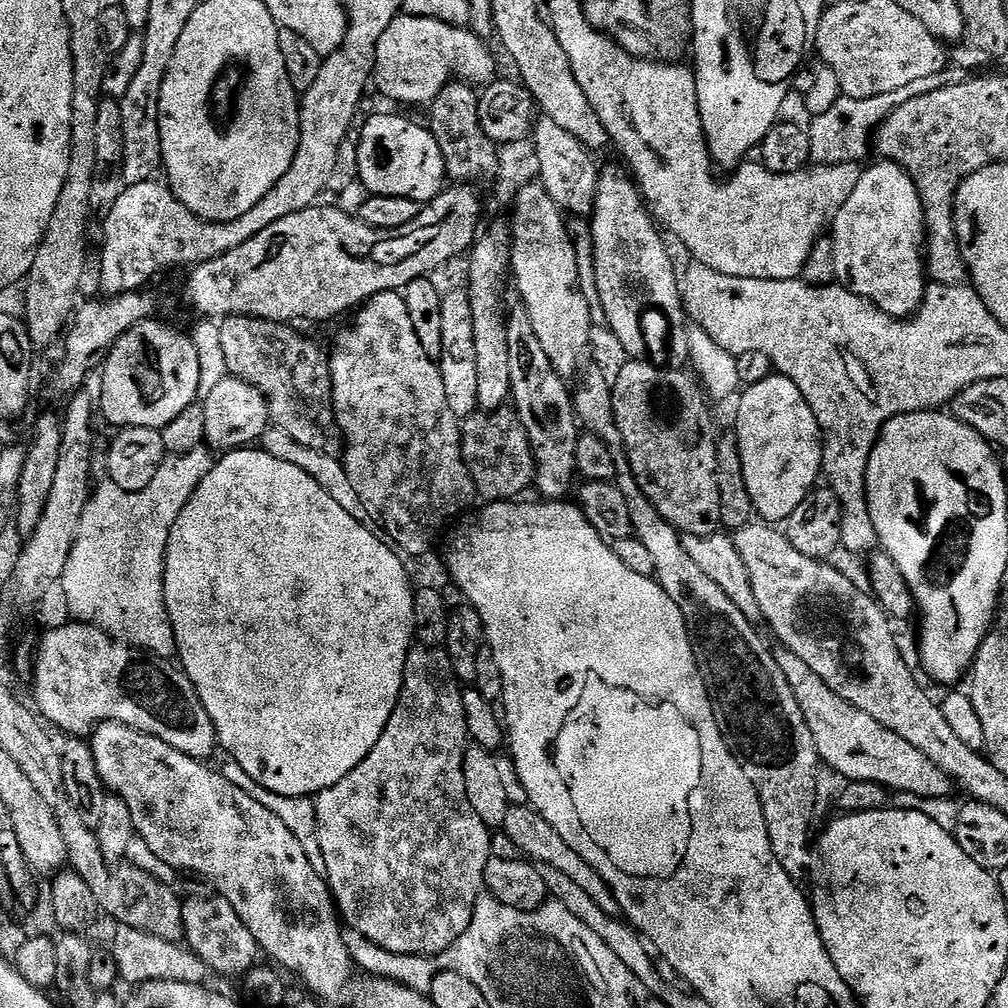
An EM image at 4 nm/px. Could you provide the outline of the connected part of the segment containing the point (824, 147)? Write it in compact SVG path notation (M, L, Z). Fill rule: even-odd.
M894 90L890 94L878 94L878 98L850 98L841 95L840 100L834 102L834 106L830 106L830 110L826 110L826 114L811 117L808 137L812 147L812 160L816 164L860 164L867 161L869 159L869 157L867 158L868 151L871 153L874 148L876 129L895 108L902 106L905 99L905 90Z

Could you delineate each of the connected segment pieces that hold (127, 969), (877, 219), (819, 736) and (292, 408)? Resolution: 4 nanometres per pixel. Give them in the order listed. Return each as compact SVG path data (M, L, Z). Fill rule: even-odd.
M123 926L117 927L115 930L117 932L112 936L110 951L117 960L119 979L123 983L132 984L131 986L149 984L151 980L186 982L187 984L199 984L201 986L209 983L208 976L210 977L210 970L206 966L206 962L202 962L202 958L198 958L198 954L194 954L192 949L183 943L166 942L166 938L158 938L154 934L146 934L142 930L134 930L133 928L125 928Z
M881 159L879 163L869 163L869 168L865 167L861 171L858 186L854 186L854 194L846 198L842 210L838 210L830 225L834 270L836 280L843 287L849 288L863 300L876 304L891 316L907 318L920 311L930 283L926 275L924 207L918 186L914 186L912 176L905 168L898 166L893 160Z
M778 644L773 647L772 656L778 663L778 668L786 675L790 688L794 690L821 761L838 775L845 776L845 781L874 782L888 789L889 793L905 792L920 800L946 800L953 795L952 779L938 770L938 766L930 762L922 750L914 750L906 738L898 738L894 730L886 730L882 722L870 718L870 714L858 710L858 706L850 706L846 698L838 698L838 694L826 686L822 678L798 654Z
M229 316L220 324L222 351L226 358L229 376L237 376L253 384L268 400L268 414L275 427L286 430L294 442L310 446L322 454L339 457L346 445L344 435L336 421L334 390L332 389L332 362L327 351L323 352L312 340L295 332L288 322L260 320L257 316Z

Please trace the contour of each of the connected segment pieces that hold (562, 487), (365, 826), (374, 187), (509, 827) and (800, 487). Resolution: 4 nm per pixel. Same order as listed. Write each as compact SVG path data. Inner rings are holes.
M516 302L511 305L508 313L508 333L510 334L510 382L512 383L512 395L510 397L511 403L514 405L517 414L520 415L520 421L526 426L526 432L530 438L532 452L536 455L536 479L534 481L534 488L543 499L545 500L559 500L567 497L568 491L572 488L572 476L577 475L576 471L576 451L578 450L578 442L582 435L581 425L578 423L578 417L576 415L576 406L574 403L573 393L570 388L567 388L565 377L560 376L556 367L550 360L550 354L546 354L546 350L542 350L542 342L538 340L538 334L534 334L534 322L530 322L530 314L523 302Z
M413 646L408 651L406 666L404 667L404 685L398 698L398 706L394 706L394 714L390 714L390 722L386 722L386 730L382 730L382 738L366 754L366 758L342 782L330 786L319 796L315 797L317 838L322 846L324 859L323 871L326 873L328 887L332 890L332 898L336 901L339 915L343 923L351 931L370 938L370 942L379 948L390 950L394 954L403 956L439 956L470 926L474 918L474 906L478 898L485 891L484 875L486 866L492 859L492 832L474 814L474 806L470 806L470 798L466 798L466 774L464 773L464 751L470 747L470 737L466 726L466 710L464 709L464 692L461 681L452 673L452 663L447 651L443 647L426 648Z
M369 115L358 135L358 177L373 196L397 196L427 202L446 187L444 155L431 127L415 124L404 116Z
M531 806L509 807L502 831L510 834L514 846L518 846L518 850L529 861L537 862L542 866L554 866L554 870L562 870L562 874L568 875L581 890L586 890L586 894L590 894L590 898L594 898L594 902L598 902L598 906L602 906L602 910L606 910L606 914L621 915L618 898L614 898L614 894L608 883L602 878L602 874L598 874L598 870L594 870L594 866L590 866L590 862L586 862L586 858L582 858L582 854L570 850L570 846L566 846L562 834L558 834L558 830L554 830L554 826L550 826L550 822L546 822L546 818L542 818L542 814L535 808Z
M773 374L762 382L747 385L739 393L739 400L734 429L755 515L764 522L787 522L817 487L816 479L821 479L824 433L802 390L785 376Z

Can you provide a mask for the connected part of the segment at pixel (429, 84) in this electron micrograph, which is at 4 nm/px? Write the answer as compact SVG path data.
M401 14L378 38L374 88L396 104L428 106L455 76L473 86L487 85L497 72L496 60L484 44L485 37L475 36L467 27L455 28L434 18Z

